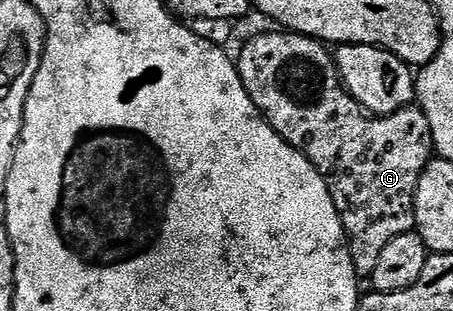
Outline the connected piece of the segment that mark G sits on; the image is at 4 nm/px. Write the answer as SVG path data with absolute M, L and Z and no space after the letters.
M276 28L273 34L254 35L241 48L240 58L237 57L235 63L250 100L254 100L265 120L276 129L278 136L306 155L326 180L334 208L338 208L338 216L344 225L356 273L361 279L371 279L382 256L382 248L386 248L394 236L413 233L418 180L434 157L430 120L426 120L424 111L416 104L393 114L377 116L368 113L344 89L333 51L319 38Z

